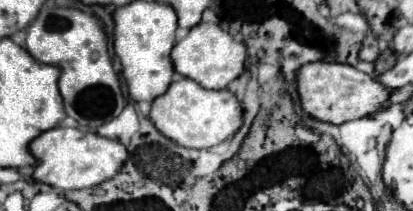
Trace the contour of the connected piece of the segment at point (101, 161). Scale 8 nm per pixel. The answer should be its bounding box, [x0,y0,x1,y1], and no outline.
[30,127,128,191]

